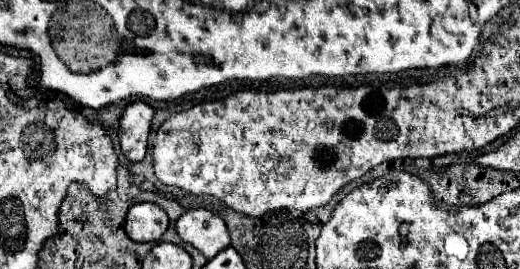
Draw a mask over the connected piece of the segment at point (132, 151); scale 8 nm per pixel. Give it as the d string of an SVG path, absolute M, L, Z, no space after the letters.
M142 100L132 102L122 118L120 118L120 148L122 154L132 160L138 162L146 156L148 152L148 136L150 136L150 126L152 126L152 118L154 118L154 108L148 106Z

